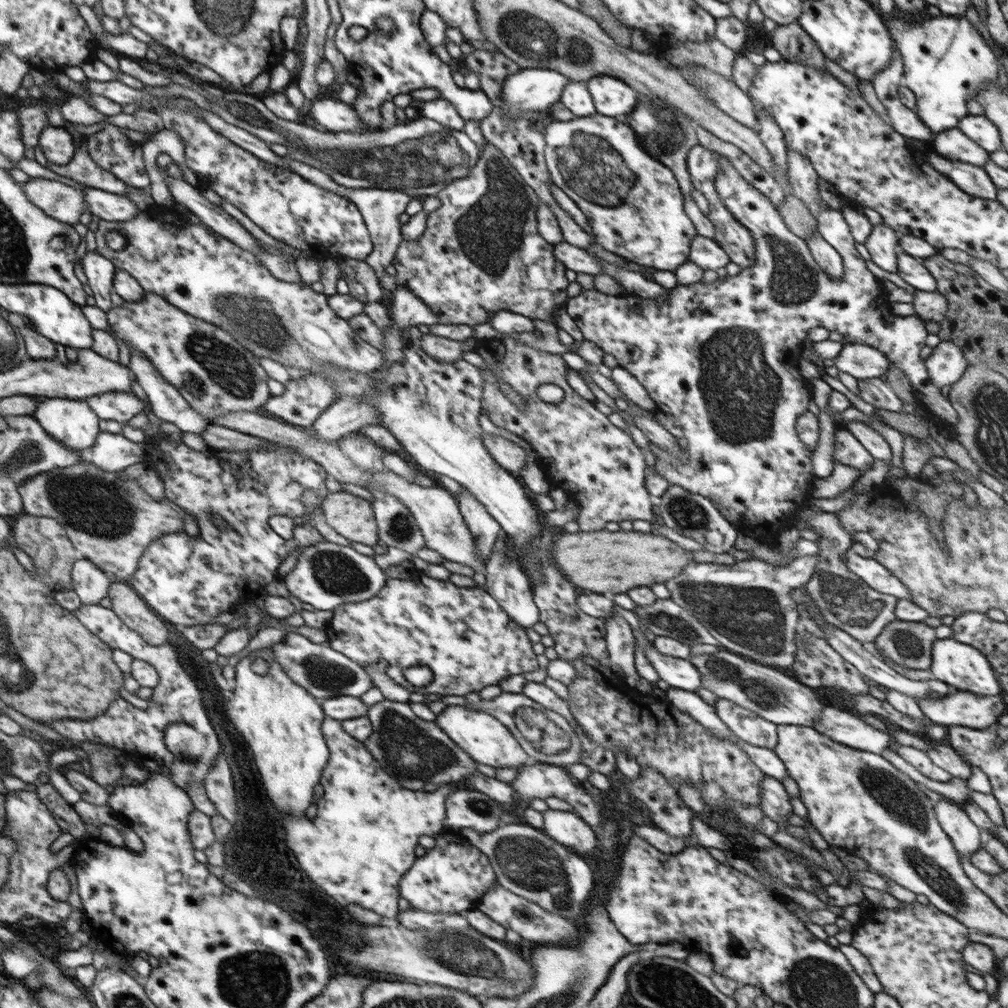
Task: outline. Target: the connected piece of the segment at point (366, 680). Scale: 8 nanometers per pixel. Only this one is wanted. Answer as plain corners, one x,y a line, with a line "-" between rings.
288,633
281,641
272,644
269,648
284,672
320,701
337,696
360,697
374,685
370,676
364,671
364,667
350,660
345,654
334,650
330,644
312,642
302,634

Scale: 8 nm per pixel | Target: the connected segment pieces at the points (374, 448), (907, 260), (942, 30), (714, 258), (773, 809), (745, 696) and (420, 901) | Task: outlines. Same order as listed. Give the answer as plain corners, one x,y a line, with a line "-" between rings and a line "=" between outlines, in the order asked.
352,432
338,441
340,448
359,466
369,473
388,471
380,461
380,456
390,450
377,445
360,432
=
900,245
897,248
897,274
915,290
937,291
937,283
932,273
919,260
906,254
=
935,13
930,20
914,20
912,17
904,17
900,14
892,14
884,18
885,27
893,40
893,46
898,48
902,58
903,76
906,77
906,87
912,90
916,97
915,113
920,120
934,133
944,132
956,128
961,118
970,114
966,108
969,100
975,98
980,92
980,86
986,82
997,82
999,68
996,56
980,32
962,16
949,16
=
697,234
691,240
689,261
703,270
716,270
726,266
731,260
715,239
=
764,776
761,780
761,808
763,814
780,824
793,813
790,797
779,780
=
720,649
714,654
689,655
689,661
698,669
701,686
711,690
719,699
751,710
775,725
795,724
812,727
819,719
822,703
808,685
778,671
776,667
748,662
748,658
=
449,829
442,831
436,838
436,844
431,849
426,849
423,856
418,857
414,864
406,871
399,884
400,897
406,898
410,906
428,912
466,914
469,910
477,908
481,896
496,883
496,873
491,865
491,860
476,848
465,836
456,834

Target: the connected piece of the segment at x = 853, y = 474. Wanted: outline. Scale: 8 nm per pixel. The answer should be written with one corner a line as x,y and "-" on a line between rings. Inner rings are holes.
835,465
833,473
826,479
813,482
811,496
814,499
832,499
851,488
862,476
859,470
851,466

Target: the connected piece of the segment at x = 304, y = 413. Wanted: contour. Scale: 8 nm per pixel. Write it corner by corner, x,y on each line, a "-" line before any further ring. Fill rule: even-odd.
306,375
285,383
280,396
271,396
266,412
291,425
310,429
315,420
335,400
335,388
328,379

